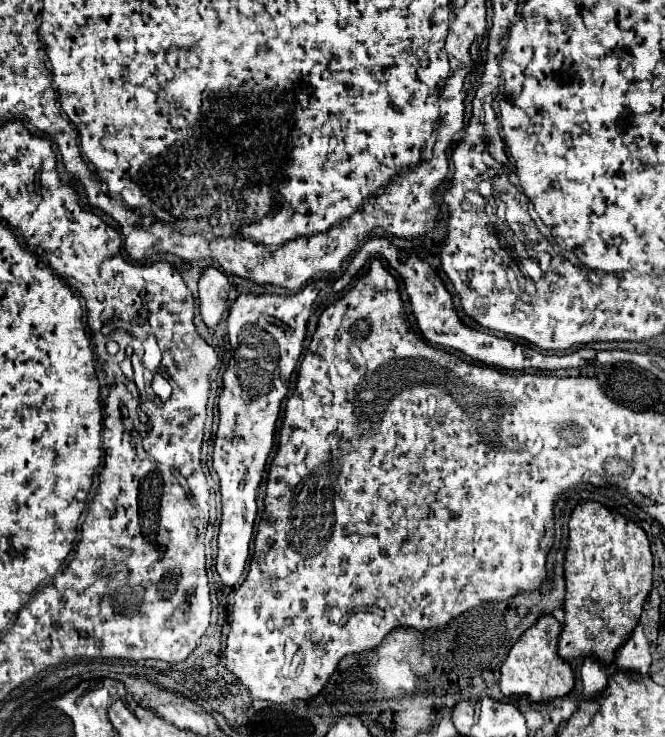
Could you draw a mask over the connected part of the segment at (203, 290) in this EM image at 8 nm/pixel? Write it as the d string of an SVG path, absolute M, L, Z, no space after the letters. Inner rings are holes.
M207 267L199 277L199 313L209 327L215 331L223 313L227 311L227 295L229 295L227 275L215 267Z

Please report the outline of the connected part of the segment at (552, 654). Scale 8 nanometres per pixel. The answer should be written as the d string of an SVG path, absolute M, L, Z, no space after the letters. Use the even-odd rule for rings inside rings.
M541 615L533 627L529 627L519 641L511 647L507 659L501 665L501 691L505 697L527 697L529 701L549 701L563 697L573 689L573 669L569 661L559 657L557 639L561 623L553 615Z

